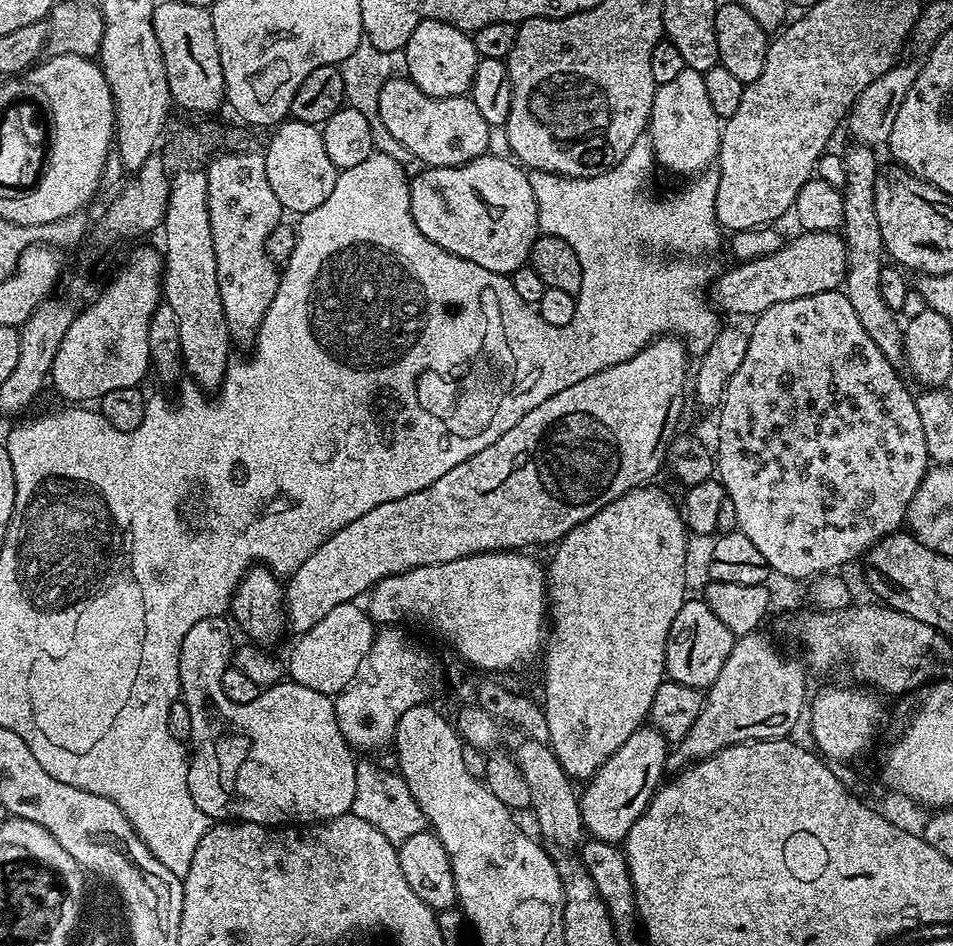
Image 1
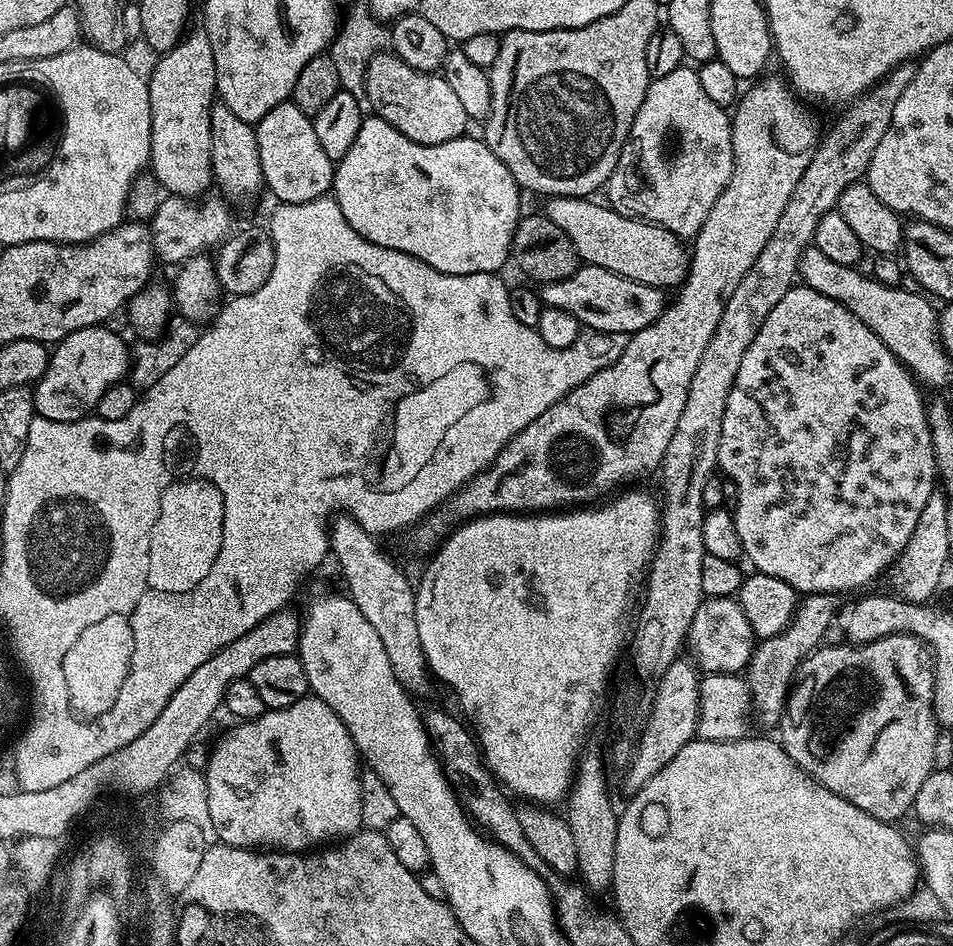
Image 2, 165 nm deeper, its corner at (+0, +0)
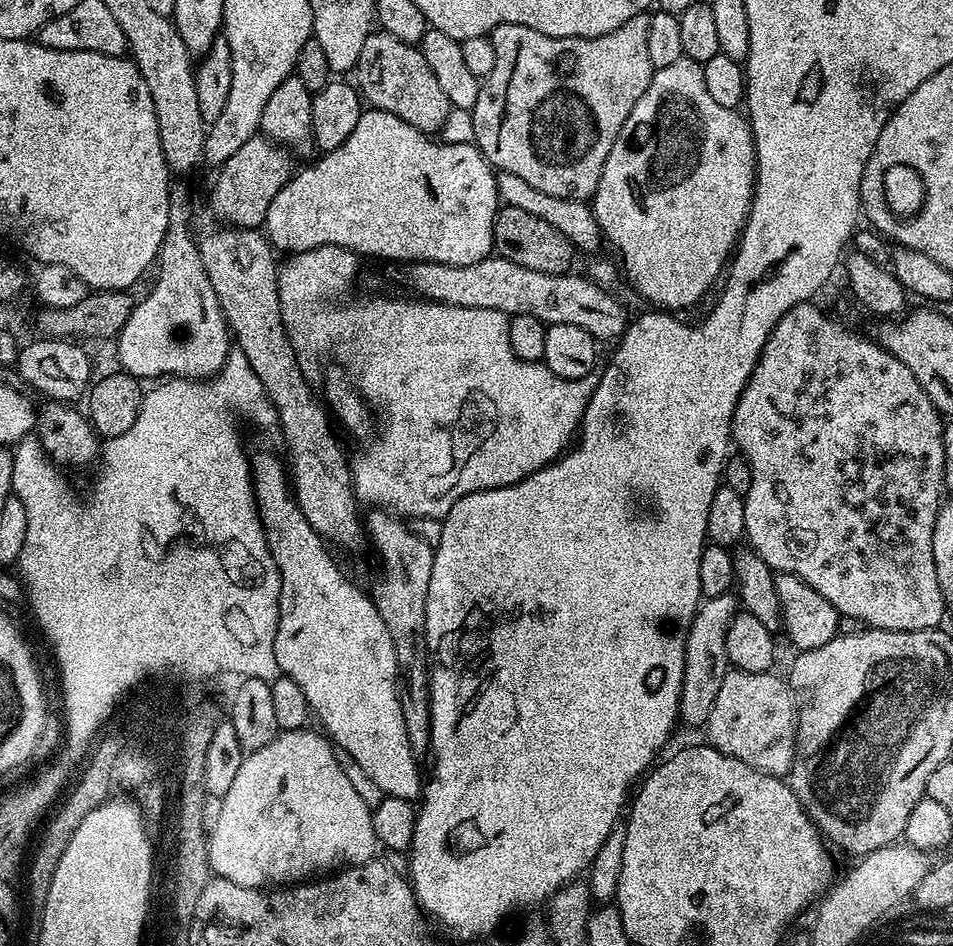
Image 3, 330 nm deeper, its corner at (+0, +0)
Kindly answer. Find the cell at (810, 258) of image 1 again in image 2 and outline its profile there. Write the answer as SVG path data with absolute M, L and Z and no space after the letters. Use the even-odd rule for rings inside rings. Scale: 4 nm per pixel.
M593 264L577 268L574 274L570 274L570 278L543 285L539 293L547 307L574 314L581 326L593 332L631 334L646 330L646 326L653 324L666 307L665 289L634 282L622 274L614 274Z

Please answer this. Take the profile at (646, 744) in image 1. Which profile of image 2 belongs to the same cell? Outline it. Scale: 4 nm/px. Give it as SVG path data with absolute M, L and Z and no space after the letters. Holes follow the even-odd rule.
M678 658L655 684L652 709L644 724L634 758L623 773L624 788L628 794L642 790L642 786L646 786L646 782L650 782L650 778L654 778L654 774L658 774L658 770L662 770L662 766L666 766L666 762L670 762L670 758L674 758L674 754L682 750L682 746L697 739L700 678L701 673L691 659Z

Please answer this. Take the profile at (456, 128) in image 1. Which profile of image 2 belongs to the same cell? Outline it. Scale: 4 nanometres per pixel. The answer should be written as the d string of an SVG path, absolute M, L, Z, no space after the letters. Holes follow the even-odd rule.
M391 50L377 53L369 62L365 74L365 94L367 107L372 107L375 115L390 122L390 126L414 142L441 144L464 135L468 115L443 75L414 70L414 66L406 66L406 62L402 62L402 58Z

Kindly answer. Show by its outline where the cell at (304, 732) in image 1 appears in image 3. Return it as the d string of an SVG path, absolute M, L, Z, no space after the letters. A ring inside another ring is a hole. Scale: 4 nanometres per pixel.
M305 726L281 731L266 746L253 748L243 757L238 774L235 775L234 782L230 785L230 790L223 796L218 824L214 826L208 837L208 867L219 879L229 880L238 886L261 890L268 890L273 886L295 886L309 878L319 877L321 874L335 873L341 865L367 864L377 855L378 845L374 834L372 809L366 806L366 802L362 802L358 790L354 790L354 786L350 786L350 778L346 778L344 764L331 739L319 731L311 732L310 729L311 727Z

